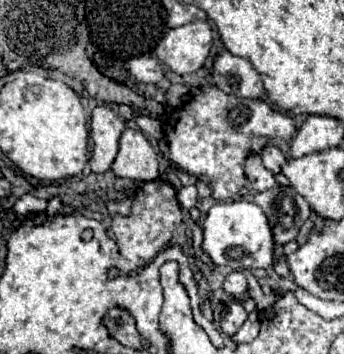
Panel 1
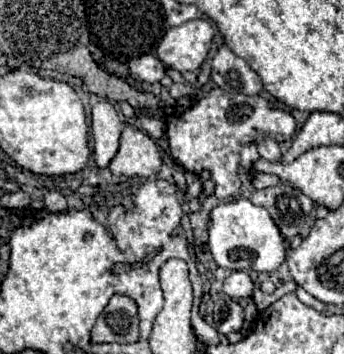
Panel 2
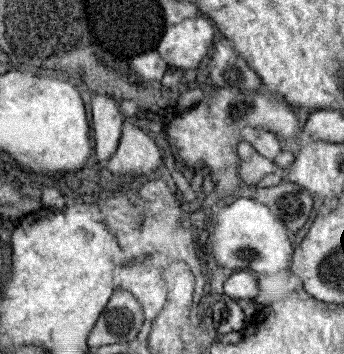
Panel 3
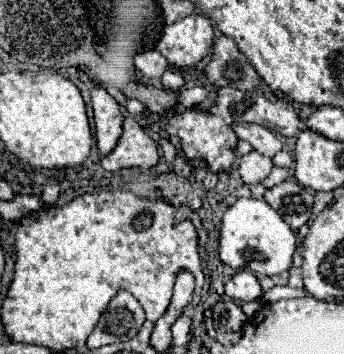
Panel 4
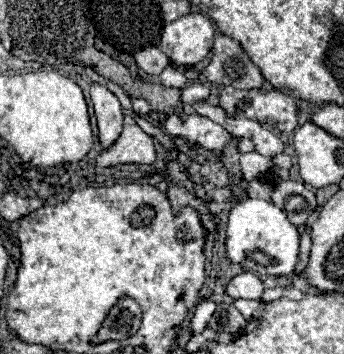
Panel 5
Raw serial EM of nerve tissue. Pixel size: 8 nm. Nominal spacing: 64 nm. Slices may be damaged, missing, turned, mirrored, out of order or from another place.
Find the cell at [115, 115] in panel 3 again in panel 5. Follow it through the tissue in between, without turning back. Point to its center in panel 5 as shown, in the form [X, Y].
[110, 112]

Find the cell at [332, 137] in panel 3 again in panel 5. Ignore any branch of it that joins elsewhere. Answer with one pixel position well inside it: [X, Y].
[336, 119]

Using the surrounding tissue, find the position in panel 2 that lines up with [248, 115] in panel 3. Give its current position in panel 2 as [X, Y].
[248, 115]

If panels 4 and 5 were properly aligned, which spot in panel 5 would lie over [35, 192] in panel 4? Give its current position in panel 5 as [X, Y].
[35, 192]

